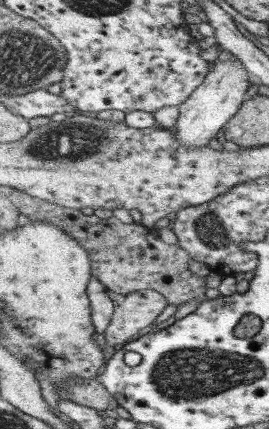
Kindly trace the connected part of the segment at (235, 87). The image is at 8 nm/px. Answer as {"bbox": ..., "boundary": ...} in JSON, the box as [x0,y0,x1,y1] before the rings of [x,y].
{"bbox":[172,59,252,148],"boundary":[[[241,59],[221,61],[208,72],[204,83],[181,106],[181,116],[172,128],[178,140],[188,148],[199,148],[207,145],[211,139],[221,139],[227,123],[240,111],[246,101],[247,88],[252,75],[245,68]]]}

